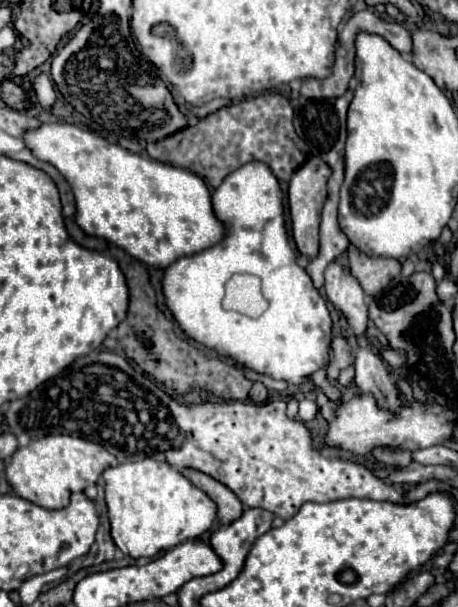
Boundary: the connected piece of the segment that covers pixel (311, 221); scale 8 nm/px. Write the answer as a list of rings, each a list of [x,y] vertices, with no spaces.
[[[309,156],[307,162],[303,162],[303,166],[299,166],[299,170],[295,170],[295,174],[289,180],[287,196],[289,196],[289,216],[293,224],[293,240],[297,244],[297,250],[309,258],[315,258],[317,248],[319,248],[317,230],[319,230],[321,208],[327,198],[329,176],[331,176],[331,168],[319,156]]]

